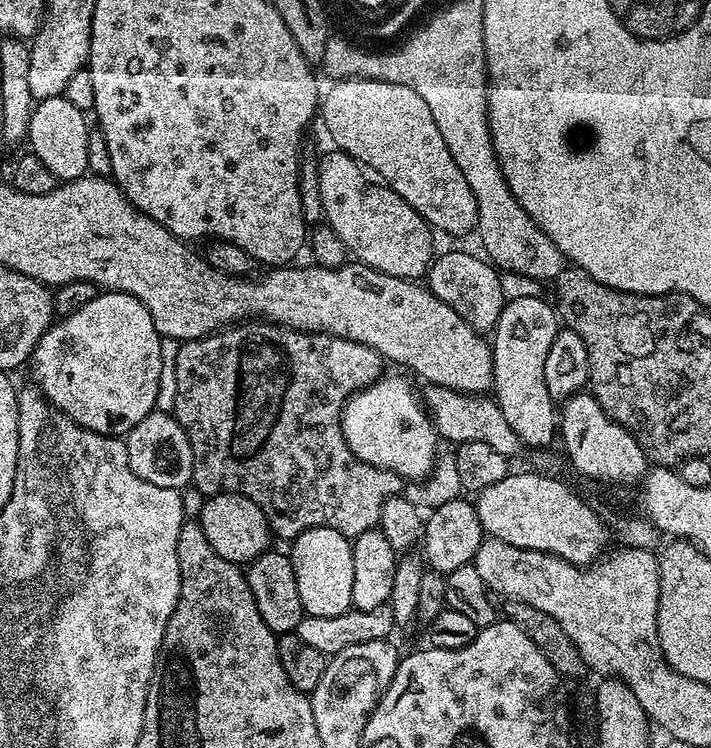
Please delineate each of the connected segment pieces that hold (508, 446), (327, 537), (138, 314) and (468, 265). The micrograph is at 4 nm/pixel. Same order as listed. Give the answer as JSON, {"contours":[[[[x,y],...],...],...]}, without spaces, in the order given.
{"contours":[[[[437,384],[425,389],[425,392],[422,392],[422,403],[427,408],[432,424],[436,427],[436,435],[441,441],[452,440],[453,445],[486,442],[486,446],[494,446],[494,450],[498,450],[498,454],[503,456],[515,458],[519,454],[522,441],[514,434],[514,430],[510,430],[510,422],[502,418],[502,410],[495,399],[484,394],[450,390]]],[[[311,528],[291,541],[290,559],[294,566],[294,582],[298,582],[298,598],[302,598],[302,606],[306,616],[318,618],[334,618],[338,614],[347,612],[352,607],[354,594],[354,554],[352,553],[352,540],[338,534],[338,530],[329,528]]],[[[101,291],[86,306],[74,310],[74,314],[59,317],[44,331],[30,361],[35,387],[53,406],[86,430],[123,437],[156,408],[158,382],[162,378],[161,339],[150,310],[138,298],[125,292]]],[[[444,252],[441,256],[439,253],[433,259],[432,265],[426,273],[426,287],[442,302],[450,305],[475,332],[488,334],[495,329],[498,318],[502,314],[506,303],[506,295],[504,296],[504,288],[500,285],[501,273],[487,259],[477,256],[471,256],[468,252]]]]}

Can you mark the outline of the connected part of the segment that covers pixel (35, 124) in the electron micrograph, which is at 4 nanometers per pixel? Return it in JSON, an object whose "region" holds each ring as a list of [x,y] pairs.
{"region":[[[63,95],[39,101],[32,109],[30,130],[26,141],[31,155],[42,158],[42,163],[56,176],[57,181],[77,180],[88,172],[87,136],[90,129],[89,117],[74,102]]]}

